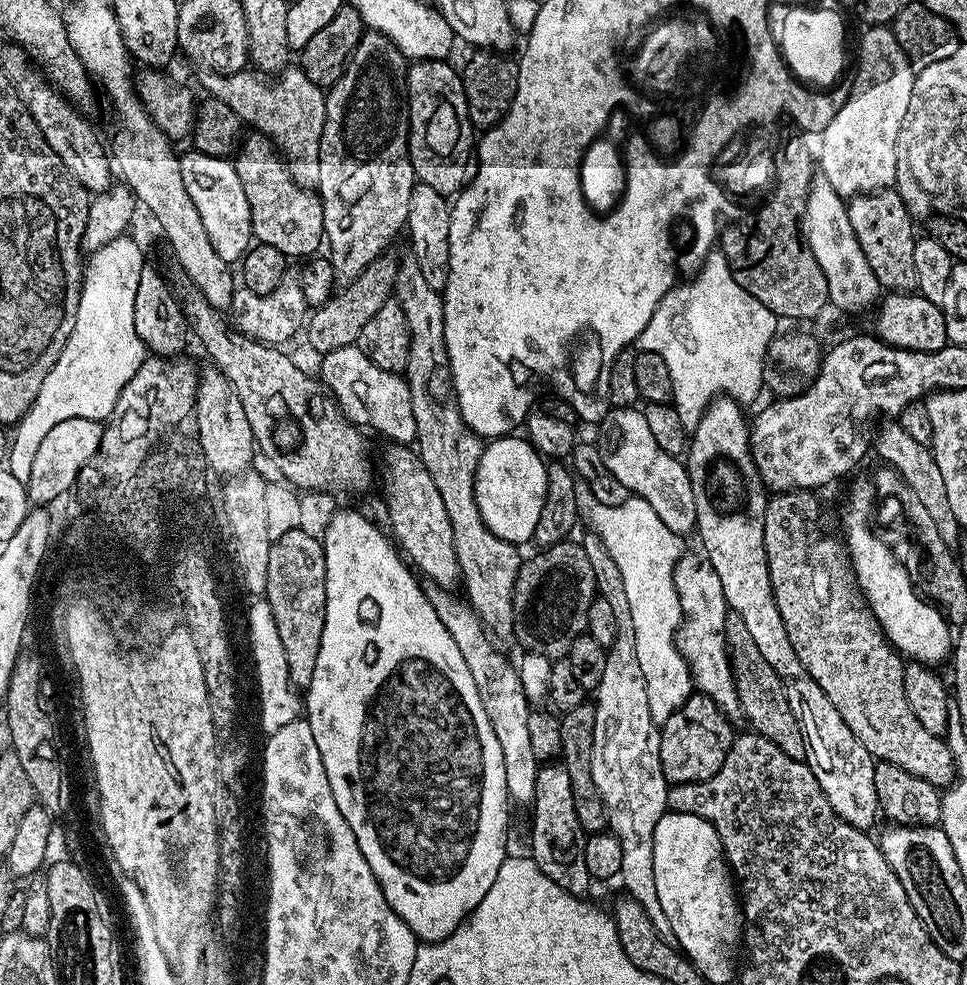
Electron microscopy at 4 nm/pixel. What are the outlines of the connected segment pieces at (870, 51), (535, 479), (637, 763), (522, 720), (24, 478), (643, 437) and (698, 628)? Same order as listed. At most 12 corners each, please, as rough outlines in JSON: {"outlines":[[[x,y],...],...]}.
{"outlines":[[[891,27],[863,30],[819,137],[845,198],[891,189],[916,81]],[[523,435],[485,443],[474,478],[482,522],[529,543],[545,457]],[[582,543],[618,630],[594,690],[590,770],[618,877],[663,940],[654,826],[668,811],[660,728],[622,570]],[[467,599],[428,601],[478,686],[513,805],[536,797],[530,705]],[[130,236],[87,257],[74,330],[10,436],[27,485],[66,418],[107,421],[144,362]],[[636,406],[612,408],[598,447],[610,474],[687,537],[696,527],[683,459]],[[703,555],[674,566],[676,648],[695,691],[742,712],[728,661],[730,609]]]}

